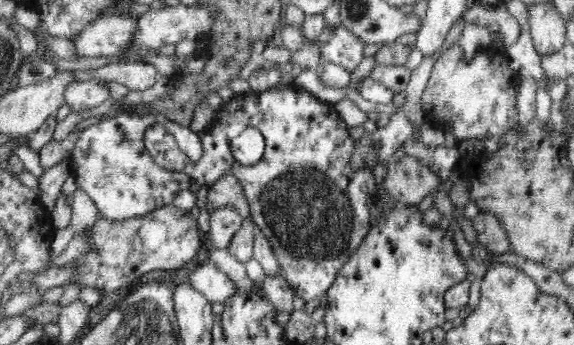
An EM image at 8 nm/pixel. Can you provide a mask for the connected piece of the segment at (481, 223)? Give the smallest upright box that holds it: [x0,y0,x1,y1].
[473,212,511,255]

